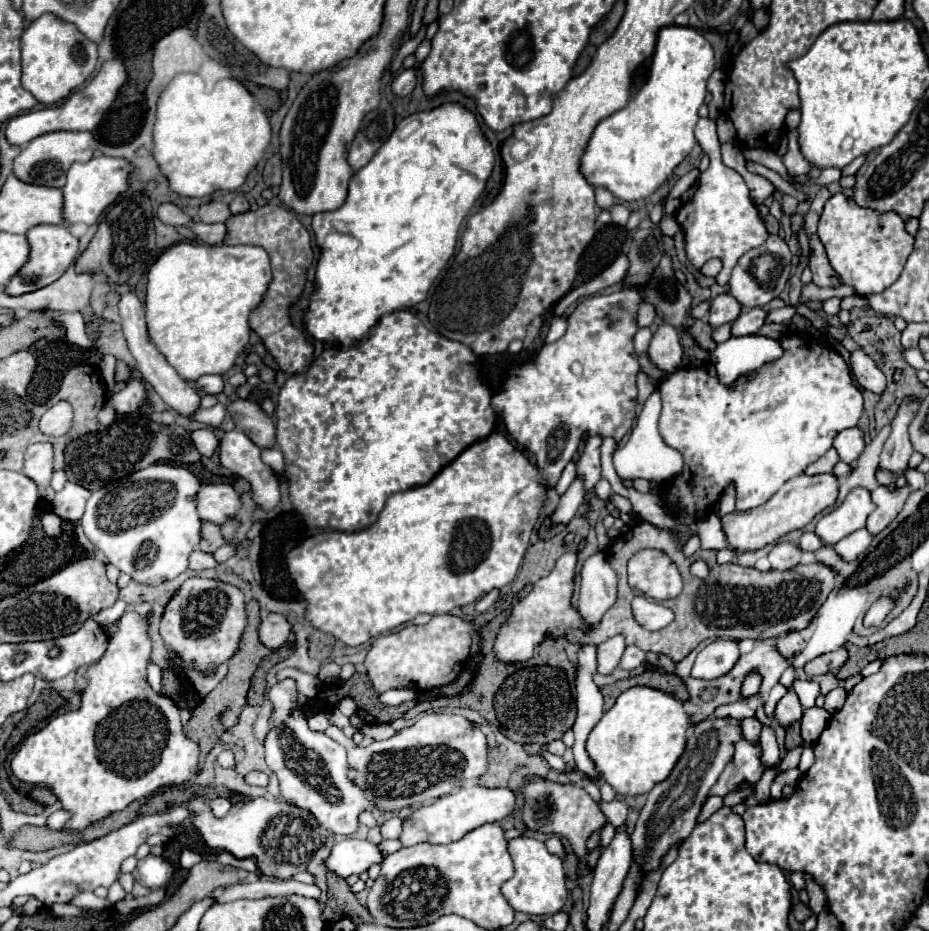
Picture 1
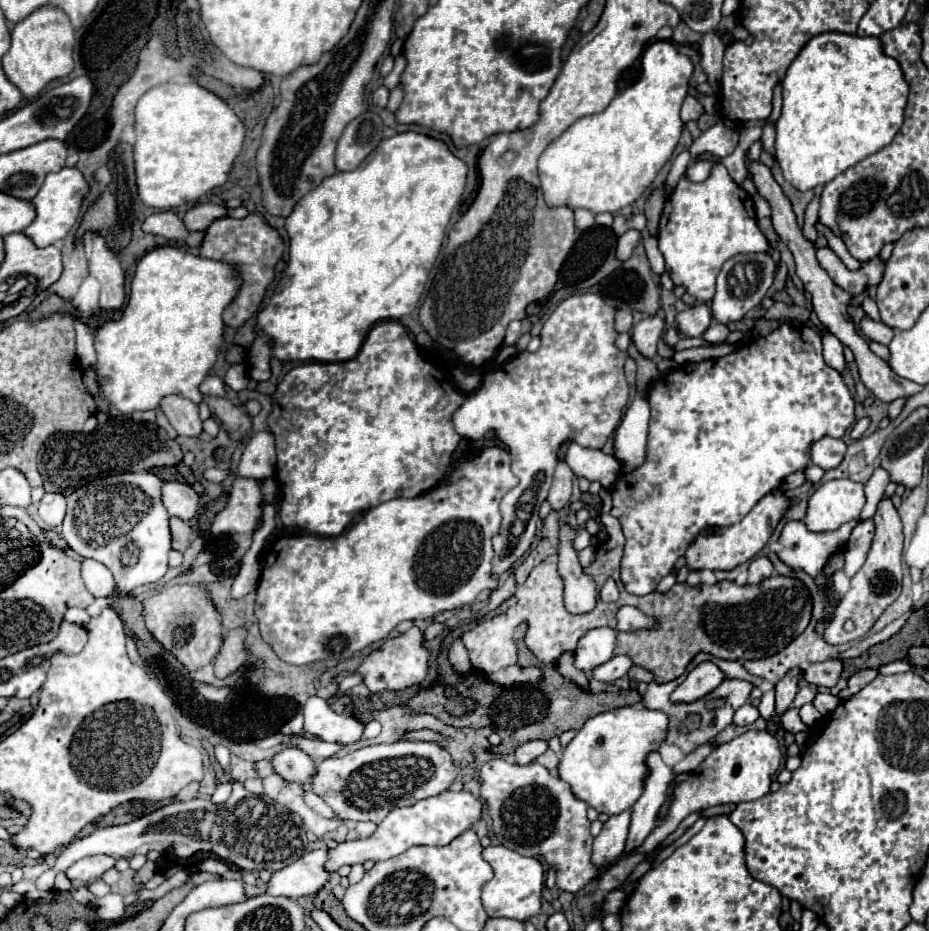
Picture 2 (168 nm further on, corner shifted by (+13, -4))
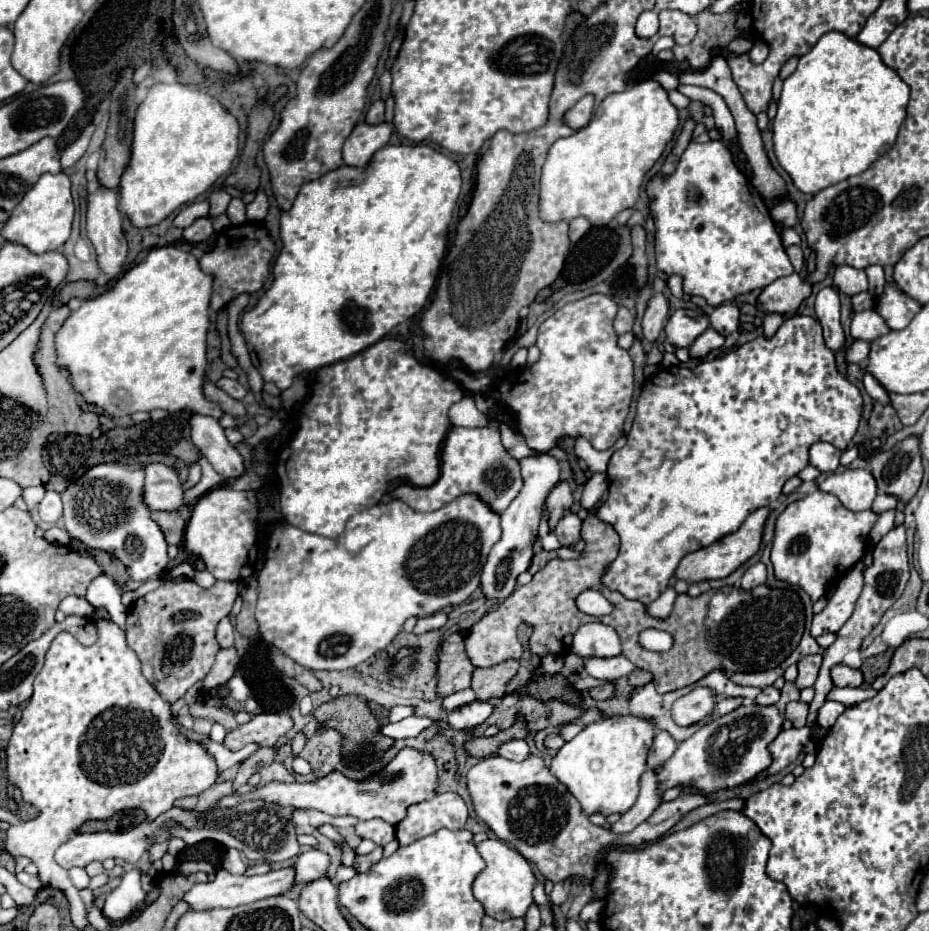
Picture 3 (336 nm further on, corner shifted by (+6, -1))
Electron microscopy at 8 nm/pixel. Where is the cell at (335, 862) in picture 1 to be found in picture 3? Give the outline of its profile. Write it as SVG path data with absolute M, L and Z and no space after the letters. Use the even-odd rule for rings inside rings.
M290 867L270 871L266 875L254 875L254 877L244 877L244 875L232 875L226 869L218 869L216 879L210 883L198 883L194 885L186 895L184 901L190 905L190 909L202 911L202 909L212 909L212 907L238 907L238 905L248 905L258 899L274 897L286 893L290 887L294 887L294 873Z

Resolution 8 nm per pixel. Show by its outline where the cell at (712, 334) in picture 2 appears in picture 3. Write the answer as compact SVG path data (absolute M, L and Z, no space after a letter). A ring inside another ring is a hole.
M706 329L692 345L690 345L690 357L692 359L702 359L706 357L708 353L720 349L724 345L724 337L720 333L716 333L714 329Z

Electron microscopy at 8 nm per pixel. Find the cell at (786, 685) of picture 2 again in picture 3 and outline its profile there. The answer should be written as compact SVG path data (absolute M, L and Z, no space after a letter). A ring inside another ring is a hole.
M820 653L808 655L798 663L798 679L796 679L798 689L814 685L816 677L818 677L818 671L820 671L820 665L822 665L822 655Z

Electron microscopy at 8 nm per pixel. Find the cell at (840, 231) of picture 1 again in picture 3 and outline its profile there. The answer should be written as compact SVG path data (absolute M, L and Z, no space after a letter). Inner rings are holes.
M850 265L836 267L834 285L846 295L856 295L856 293L862 293L862 291L868 291L866 273L862 269L854 269Z

